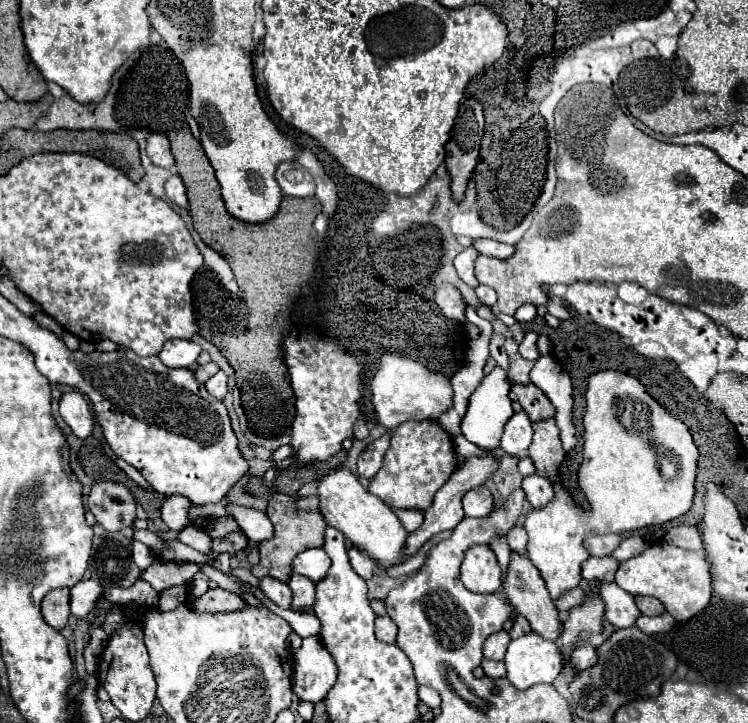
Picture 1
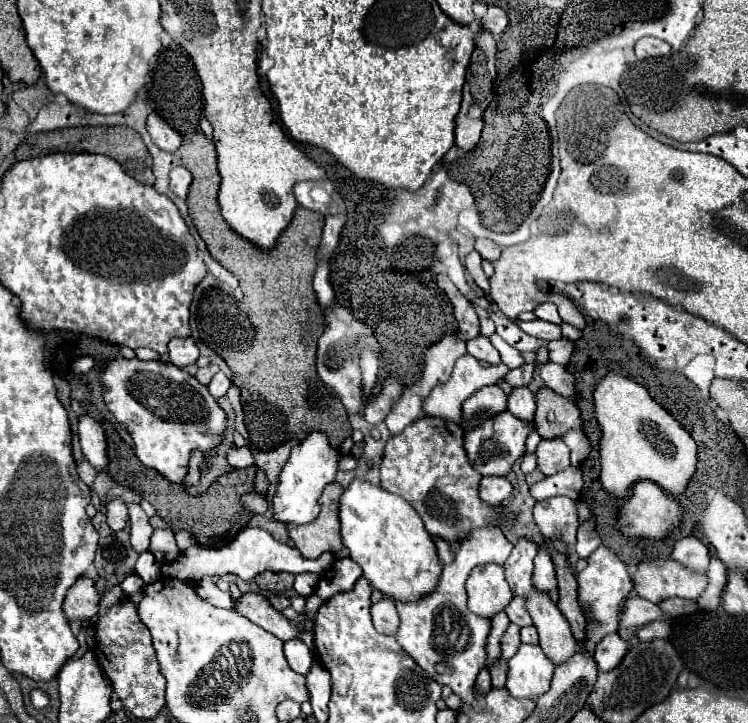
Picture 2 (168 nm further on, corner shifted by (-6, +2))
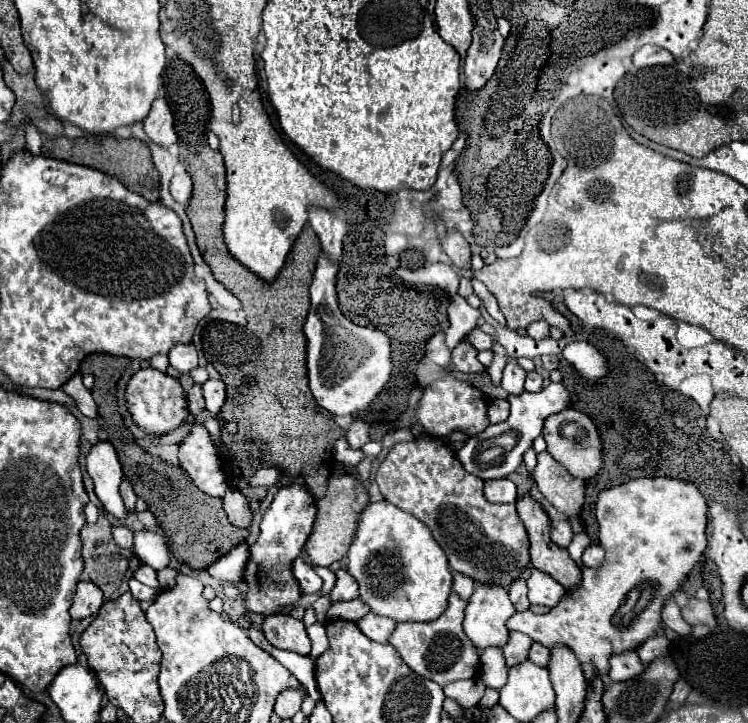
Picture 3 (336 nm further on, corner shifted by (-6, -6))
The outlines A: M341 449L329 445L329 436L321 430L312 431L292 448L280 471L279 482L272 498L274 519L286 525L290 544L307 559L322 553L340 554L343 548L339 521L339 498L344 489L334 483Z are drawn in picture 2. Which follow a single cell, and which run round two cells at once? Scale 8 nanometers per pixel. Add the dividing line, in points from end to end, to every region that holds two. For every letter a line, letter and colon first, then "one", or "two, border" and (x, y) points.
A: two, border (333, 482), (321, 492), (318, 499), (319, 512), (313, 520), (303, 524), (284, 524)

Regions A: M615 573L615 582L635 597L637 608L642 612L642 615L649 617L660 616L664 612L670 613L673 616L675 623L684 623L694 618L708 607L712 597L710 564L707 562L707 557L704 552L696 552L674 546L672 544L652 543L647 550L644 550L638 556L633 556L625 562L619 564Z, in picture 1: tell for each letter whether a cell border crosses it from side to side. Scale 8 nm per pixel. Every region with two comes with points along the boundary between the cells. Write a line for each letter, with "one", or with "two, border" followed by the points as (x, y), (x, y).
A: two, border (635, 597), (638, 595), (655, 597), (661, 601), (666, 611)

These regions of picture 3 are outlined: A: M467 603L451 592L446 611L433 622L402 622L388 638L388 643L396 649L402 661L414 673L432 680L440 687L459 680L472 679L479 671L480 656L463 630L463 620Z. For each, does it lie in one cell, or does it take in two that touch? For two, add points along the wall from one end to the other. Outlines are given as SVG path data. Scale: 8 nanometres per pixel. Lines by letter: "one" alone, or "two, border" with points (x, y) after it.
A: one

